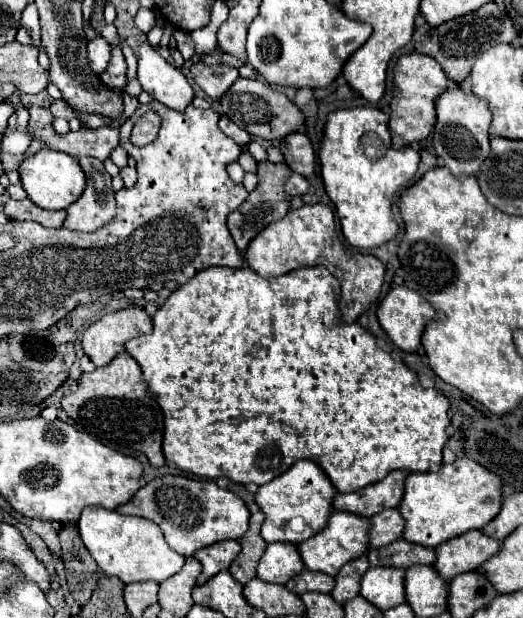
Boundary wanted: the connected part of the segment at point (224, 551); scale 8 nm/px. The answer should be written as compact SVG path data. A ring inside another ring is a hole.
M229 540L229 542L211 544L207 548L201 548L197 554L193 554L203 566L203 572L201 572L199 580L197 580L197 584L203 586L211 576L215 576L221 570L227 570L229 564L233 562L233 558L239 554L239 550L241 550L239 542Z

